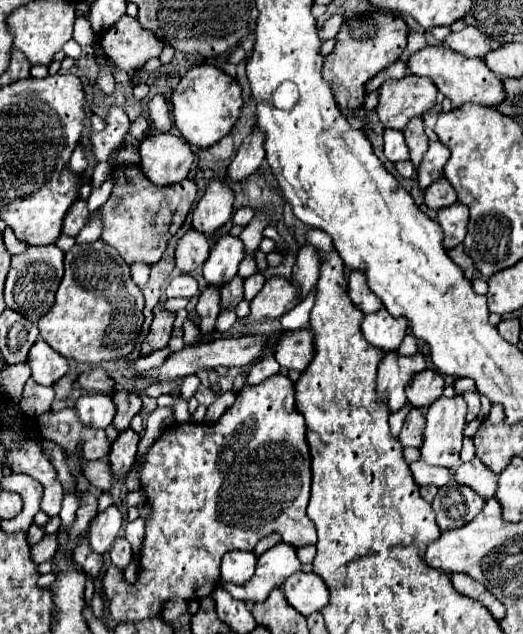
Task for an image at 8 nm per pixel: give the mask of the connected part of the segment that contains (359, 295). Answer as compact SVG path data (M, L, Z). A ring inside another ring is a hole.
M352 270L350 272L348 286L350 286L350 298L352 298L352 302L364 314L372 314L372 312L378 312L382 308L382 302L378 302L376 294L368 288L366 276L360 270Z

